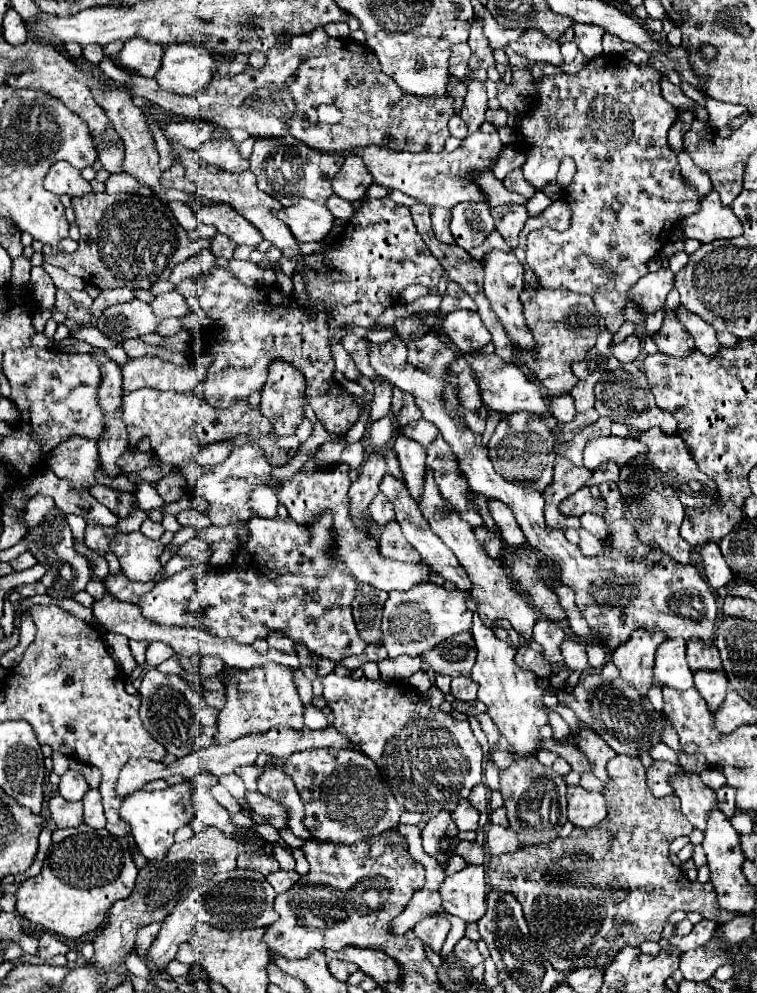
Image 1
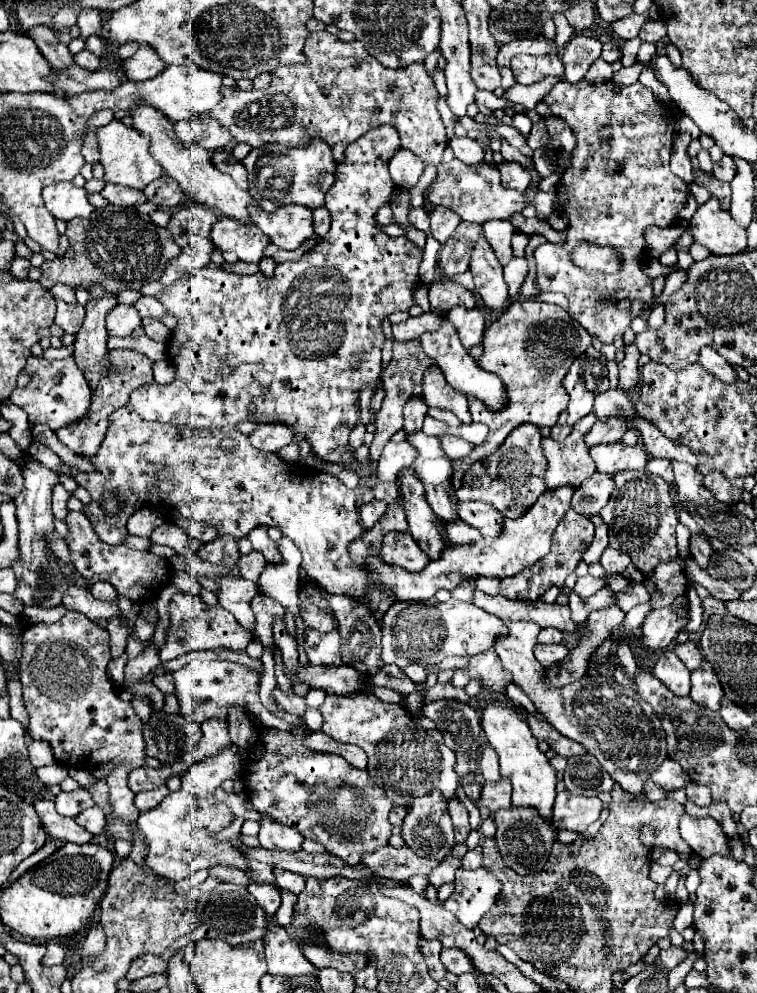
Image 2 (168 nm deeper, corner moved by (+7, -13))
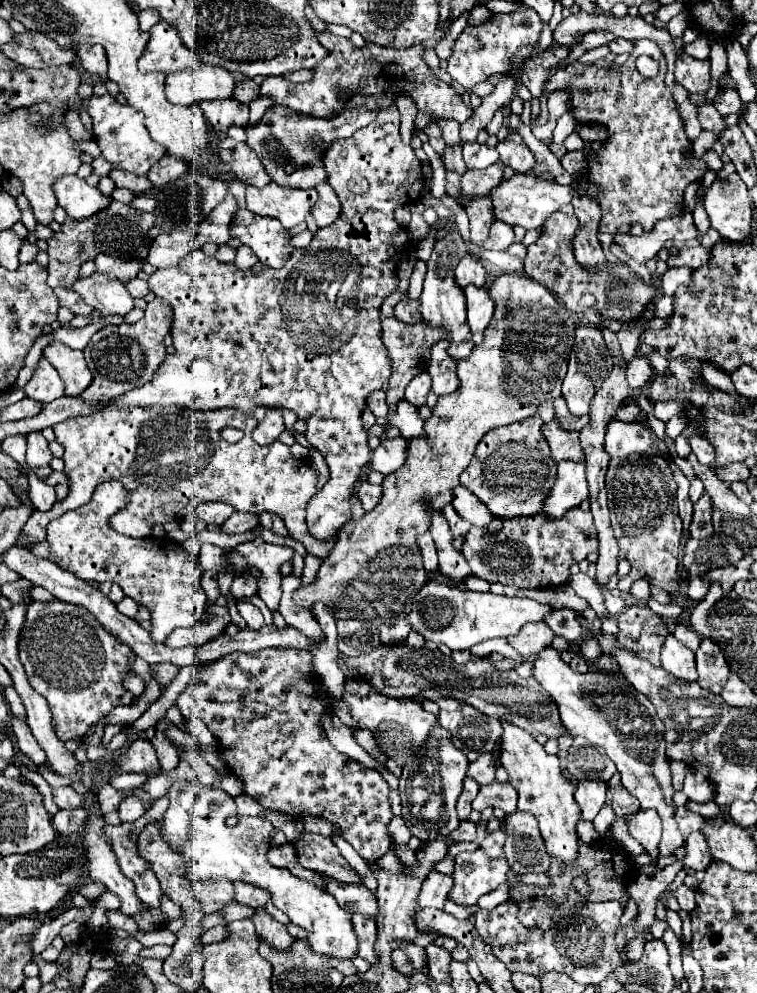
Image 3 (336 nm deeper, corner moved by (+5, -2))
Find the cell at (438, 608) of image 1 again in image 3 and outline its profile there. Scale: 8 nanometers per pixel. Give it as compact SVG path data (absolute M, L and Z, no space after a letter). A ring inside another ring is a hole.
M428 581L412 601L408 623L412 629L420 631L426 641L444 643L452 651L462 651L492 637L514 635L526 623L544 621L548 613L552 613L550 605L542 605L532 599L504 597L504 595L492 595L492 593L474 593L474 591L456 589L456 587L438 583L438 581Z

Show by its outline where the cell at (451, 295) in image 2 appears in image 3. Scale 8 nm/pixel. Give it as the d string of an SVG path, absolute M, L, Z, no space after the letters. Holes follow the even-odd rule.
M466 255L456 267L456 281L460 287L466 287L466 285L482 287L488 281L484 263L480 259L474 259L472 255Z

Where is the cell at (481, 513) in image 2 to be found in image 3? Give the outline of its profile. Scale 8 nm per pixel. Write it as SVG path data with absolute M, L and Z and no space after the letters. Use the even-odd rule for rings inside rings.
M462 485L454 487L452 495L454 495L452 505L464 521L478 525L478 527L486 527L492 521L492 513L486 507L482 507L478 497L474 497L474 493L470 493L466 487L462 487Z

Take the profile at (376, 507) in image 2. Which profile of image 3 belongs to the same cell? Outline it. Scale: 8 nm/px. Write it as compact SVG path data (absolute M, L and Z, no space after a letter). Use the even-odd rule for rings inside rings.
M362 481L362 483L358 483L356 497L358 497L362 509L370 511L370 509L374 509L374 505L378 505L378 501L382 497L382 487L380 485L372 485L368 481Z

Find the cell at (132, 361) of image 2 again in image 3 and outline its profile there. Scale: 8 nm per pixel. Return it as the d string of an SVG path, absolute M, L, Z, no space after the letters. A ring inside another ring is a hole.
M156 297L152 303L148 303L146 315L138 323L132 325L122 323L116 327L106 327L96 335L92 335L90 343L84 349L84 355L94 379L80 397L90 403L102 403L148 383L166 357L164 337L170 333L172 317L174 313L170 309L170 303Z

